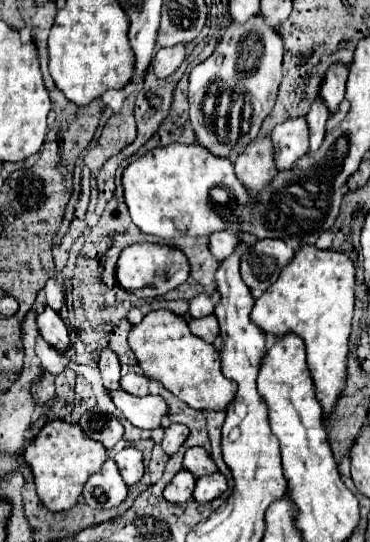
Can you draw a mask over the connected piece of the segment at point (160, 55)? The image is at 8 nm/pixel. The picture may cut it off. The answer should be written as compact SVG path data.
M175 45L175 47L169 47L169 49L157 49L153 63L151 63L153 73L159 79L165 79L179 69L183 59L185 59L185 45Z

